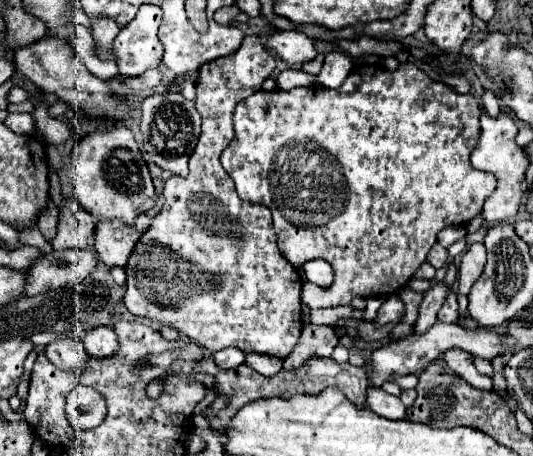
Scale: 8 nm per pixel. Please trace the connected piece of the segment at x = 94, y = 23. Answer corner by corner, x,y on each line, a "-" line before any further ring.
90,16
90,32
96,44
100,44
100,52
102,52
102,60
110,60
110,40
114,40
114,36
118,34
118,24
116,20
108,18
108,16

